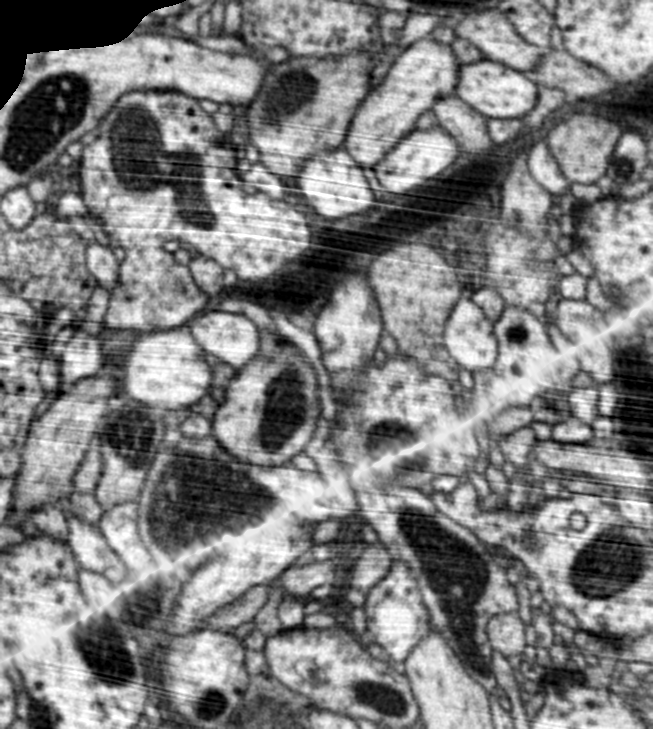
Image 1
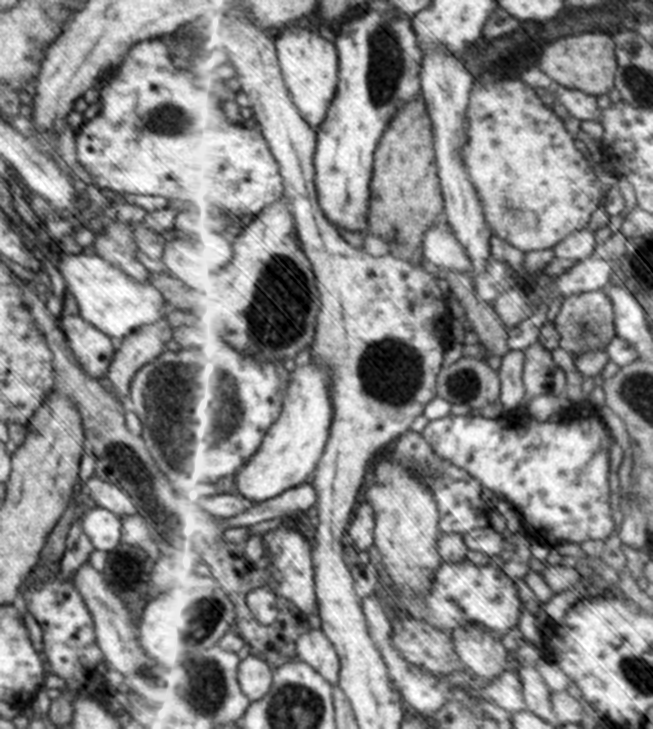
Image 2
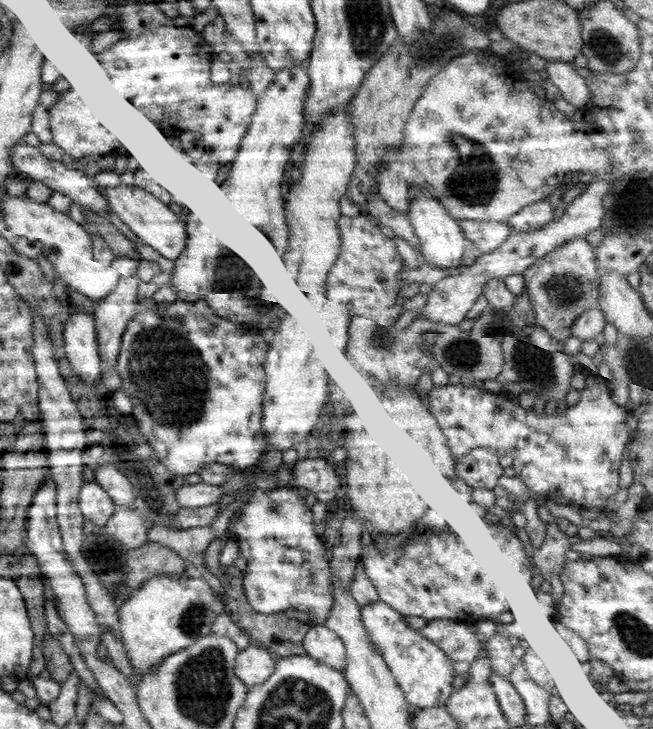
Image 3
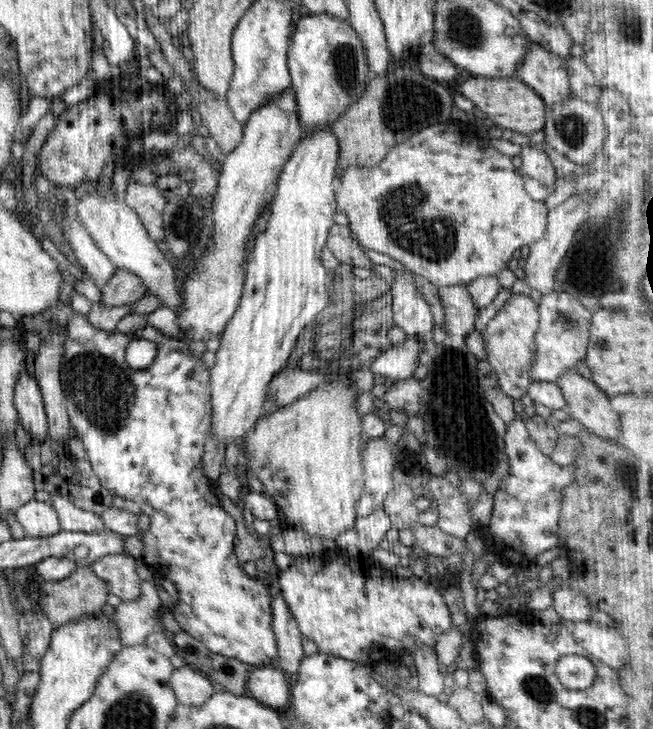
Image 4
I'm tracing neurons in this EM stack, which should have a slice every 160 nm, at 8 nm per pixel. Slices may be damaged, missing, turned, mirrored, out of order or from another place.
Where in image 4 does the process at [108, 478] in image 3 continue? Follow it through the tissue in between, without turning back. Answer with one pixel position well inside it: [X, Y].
[71, 519]

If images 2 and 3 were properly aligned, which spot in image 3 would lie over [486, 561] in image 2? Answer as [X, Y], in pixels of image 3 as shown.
[496, 529]

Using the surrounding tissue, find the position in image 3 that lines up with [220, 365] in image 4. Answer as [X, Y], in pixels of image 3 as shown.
[282, 331]

